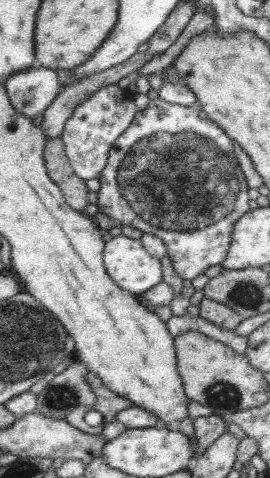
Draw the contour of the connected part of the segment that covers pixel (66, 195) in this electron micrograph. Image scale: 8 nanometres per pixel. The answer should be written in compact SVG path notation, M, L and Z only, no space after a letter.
M61 137L46 138L43 157L49 177L57 184L65 202L77 211L90 205L85 180L75 175Z

